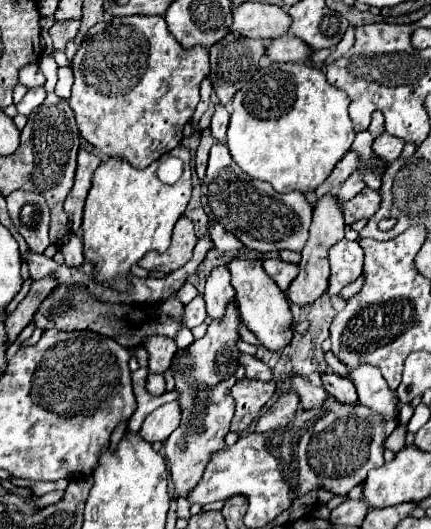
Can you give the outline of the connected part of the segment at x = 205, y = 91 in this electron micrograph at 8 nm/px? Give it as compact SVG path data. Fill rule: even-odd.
M206 78L206 80L200 84L200 104L196 106L196 112L194 112L194 116L192 116L194 122L198 122L200 116L208 110L208 106L210 106L210 96L212 96L212 84L210 84L210 80Z

